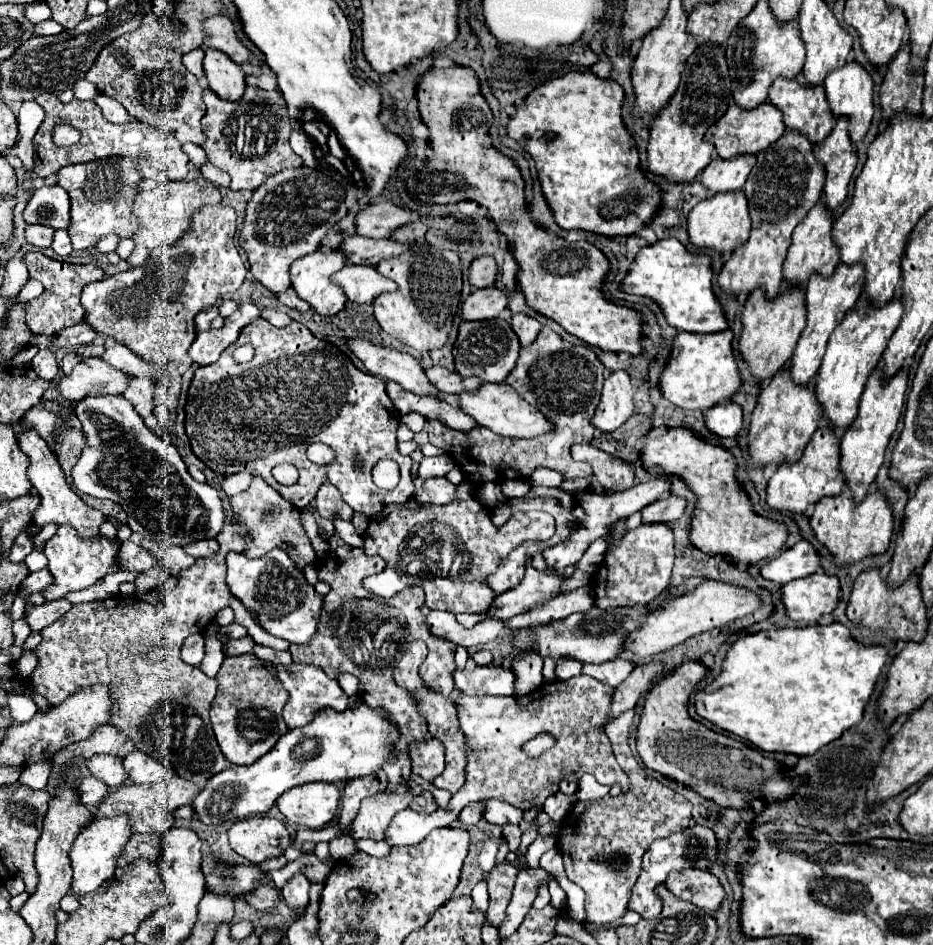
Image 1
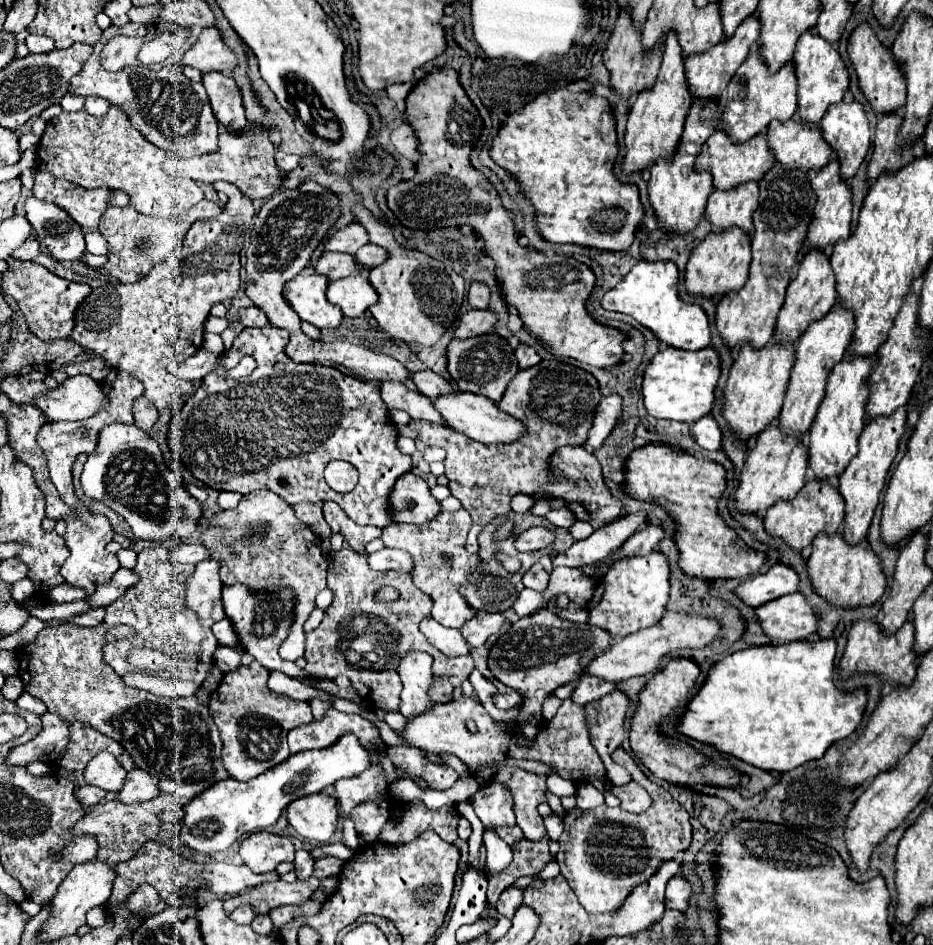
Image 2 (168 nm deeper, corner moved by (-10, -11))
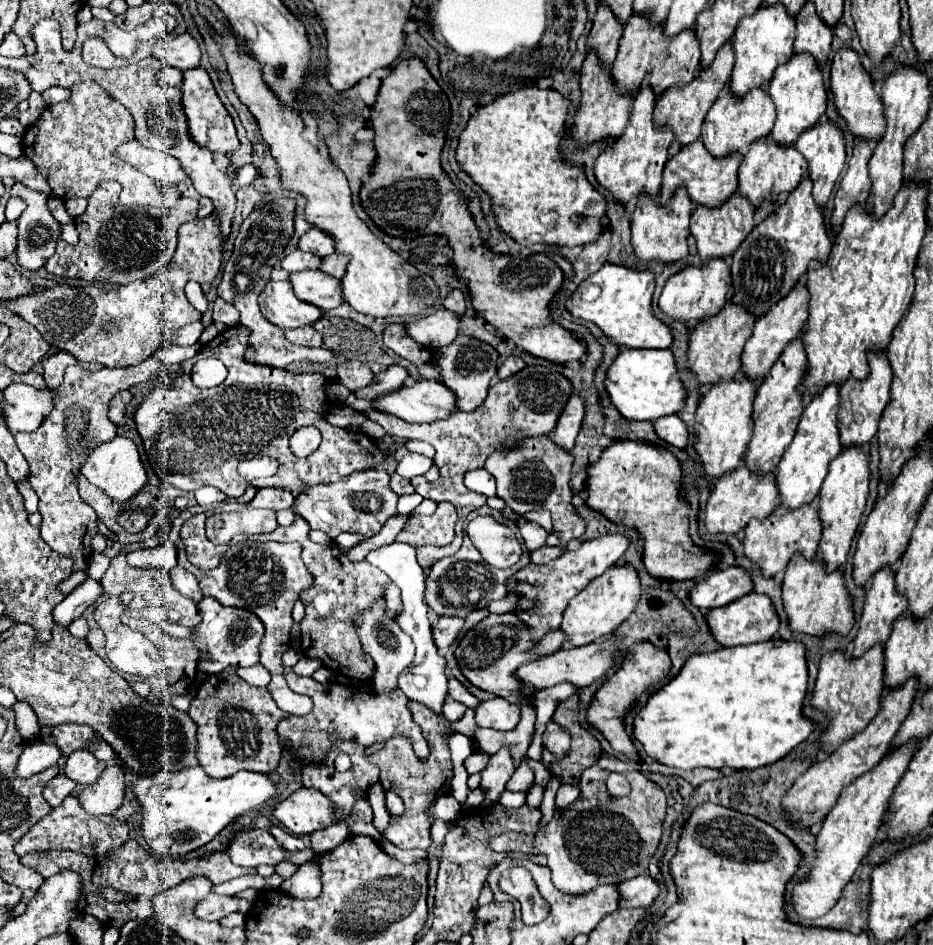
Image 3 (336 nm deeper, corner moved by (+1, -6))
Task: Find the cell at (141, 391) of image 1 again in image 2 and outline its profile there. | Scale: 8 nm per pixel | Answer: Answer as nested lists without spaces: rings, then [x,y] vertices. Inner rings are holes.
[[[144,395],[134,401],[132,411],[134,411],[134,423],[140,425],[140,429],[150,431],[154,427],[156,419],[158,419],[158,411],[156,411],[156,407]]]

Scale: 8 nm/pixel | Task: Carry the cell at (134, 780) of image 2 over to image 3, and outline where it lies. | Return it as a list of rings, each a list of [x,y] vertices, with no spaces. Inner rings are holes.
[[[105,768],[97,782],[79,790],[79,804],[93,816],[113,814],[123,802],[125,774],[121,768]]]

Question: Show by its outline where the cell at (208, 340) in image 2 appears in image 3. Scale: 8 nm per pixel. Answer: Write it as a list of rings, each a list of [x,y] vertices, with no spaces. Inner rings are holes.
[[[195,342],[193,346],[187,346],[187,348],[183,348],[183,346],[163,346],[163,348],[159,348],[153,356],[155,356],[157,360],[161,360],[163,366],[181,364],[183,360],[193,358],[193,356],[199,352],[201,346],[203,346],[201,342]]]

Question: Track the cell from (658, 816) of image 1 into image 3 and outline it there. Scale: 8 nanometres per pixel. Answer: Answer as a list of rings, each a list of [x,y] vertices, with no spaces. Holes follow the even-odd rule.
[[[601,754],[601,758],[583,772],[579,792],[579,798],[571,806],[555,810],[545,830],[537,830],[537,834],[505,832],[489,840],[489,848],[495,852],[517,850],[545,854],[555,888],[575,896],[601,884],[619,884],[621,880],[645,874],[649,858],[657,852],[661,840],[661,822],[665,818],[663,790],[631,764]],[[611,772],[619,772],[629,780],[631,792],[627,796],[611,796],[607,792],[605,780]]]

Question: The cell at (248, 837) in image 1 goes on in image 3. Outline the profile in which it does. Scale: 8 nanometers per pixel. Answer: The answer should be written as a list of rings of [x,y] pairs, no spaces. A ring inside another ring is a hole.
[[[259,828],[237,832],[227,854],[233,860],[233,864],[243,866],[243,868],[257,868],[261,864],[275,866],[283,860],[305,864],[315,856],[311,848],[305,848],[299,854],[289,852],[271,836],[269,830],[259,830]]]

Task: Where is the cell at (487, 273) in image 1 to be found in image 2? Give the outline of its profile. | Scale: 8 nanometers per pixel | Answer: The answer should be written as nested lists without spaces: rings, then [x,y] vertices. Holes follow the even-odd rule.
[[[472,281],[468,291],[468,301],[472,309],[488,309],[490,305],[490,287],[482,281]]]

